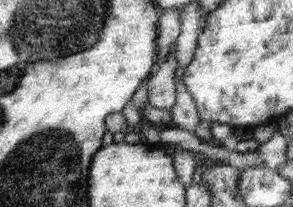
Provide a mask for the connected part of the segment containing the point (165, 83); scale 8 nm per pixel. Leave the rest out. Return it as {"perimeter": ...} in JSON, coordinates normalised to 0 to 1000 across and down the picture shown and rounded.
{"perimeter":[[[570,271],[573,285],[543,304],[536,338],[505,391],[488,401],[509,430],[509,493],[546,527],[587,527],[604,493],[604,420],[597,396],[608,285]]]}

